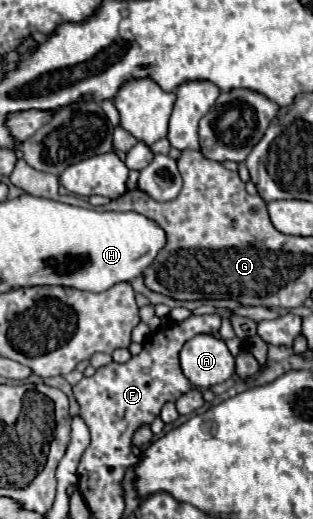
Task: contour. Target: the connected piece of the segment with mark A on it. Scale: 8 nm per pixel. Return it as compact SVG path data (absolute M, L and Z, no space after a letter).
M199 334L185 342L179 352L181 370L195 388L211 388L229 380L235 372L235 358L223 340Z

